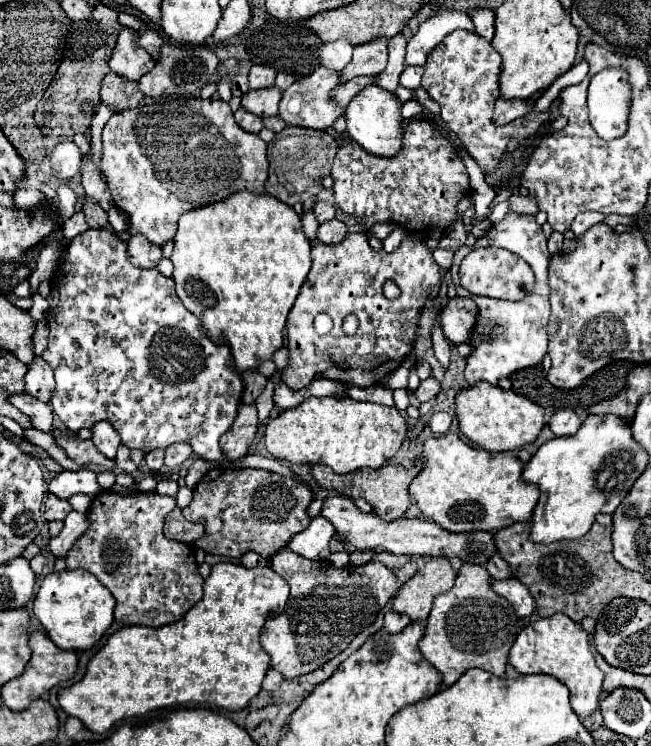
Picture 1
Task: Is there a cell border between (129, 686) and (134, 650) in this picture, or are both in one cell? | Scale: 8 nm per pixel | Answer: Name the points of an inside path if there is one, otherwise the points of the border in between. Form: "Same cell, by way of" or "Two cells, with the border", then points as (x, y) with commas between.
Same cell, by way of (119, 664)

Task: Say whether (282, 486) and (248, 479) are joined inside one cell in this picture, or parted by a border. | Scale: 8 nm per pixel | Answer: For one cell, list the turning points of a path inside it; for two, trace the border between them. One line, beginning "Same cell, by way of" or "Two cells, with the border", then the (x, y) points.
Same cell, by way of (265, 482)

